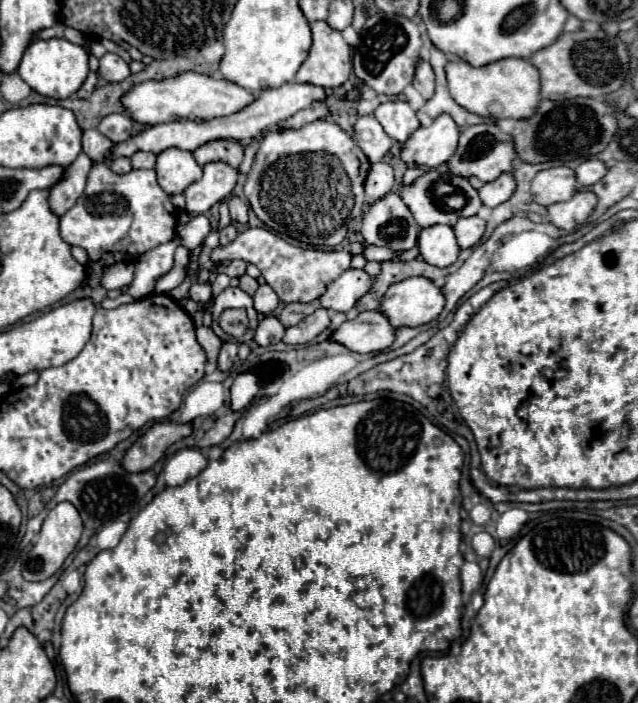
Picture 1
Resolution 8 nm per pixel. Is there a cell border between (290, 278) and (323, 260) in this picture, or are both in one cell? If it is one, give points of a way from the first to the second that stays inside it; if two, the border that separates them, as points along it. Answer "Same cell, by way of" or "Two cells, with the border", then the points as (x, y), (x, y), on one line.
Same cell, by way of (306, 271)

